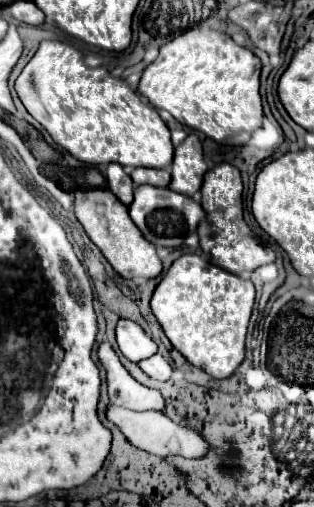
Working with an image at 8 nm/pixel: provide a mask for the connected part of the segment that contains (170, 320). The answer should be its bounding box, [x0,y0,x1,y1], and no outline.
[151,254,255,378]

